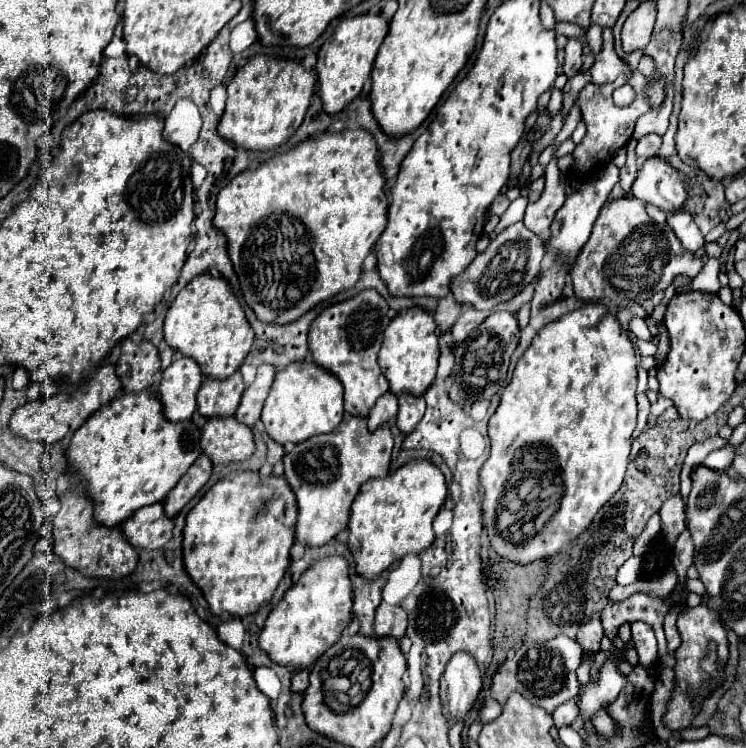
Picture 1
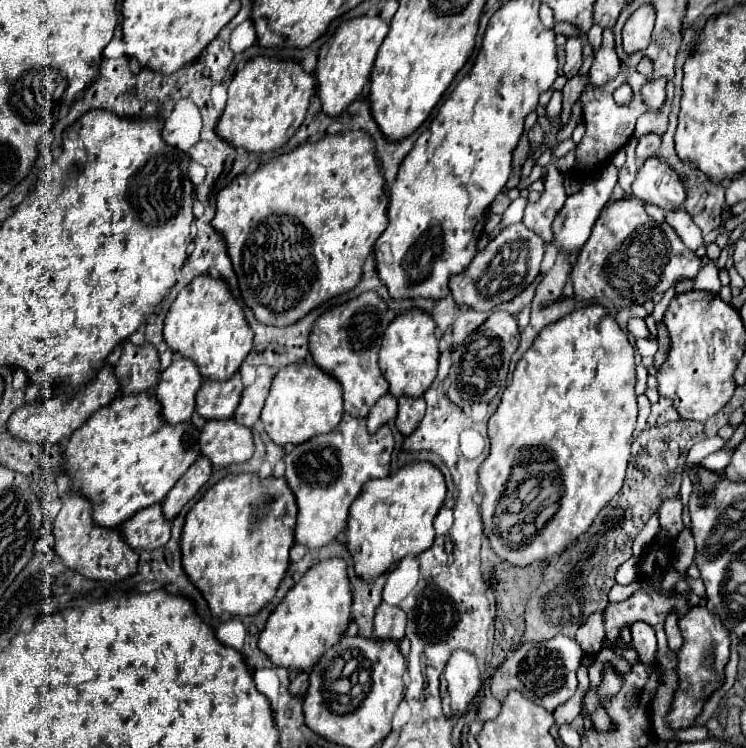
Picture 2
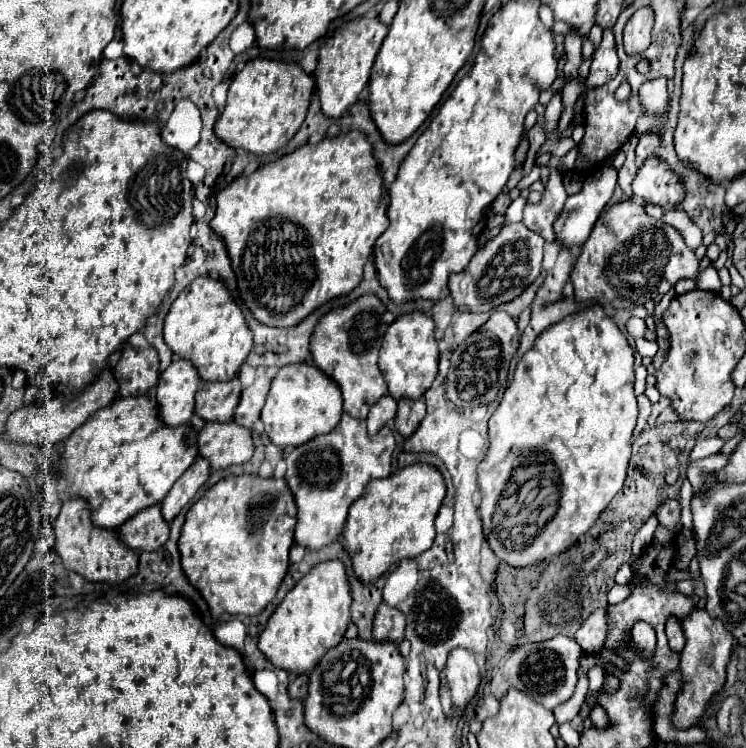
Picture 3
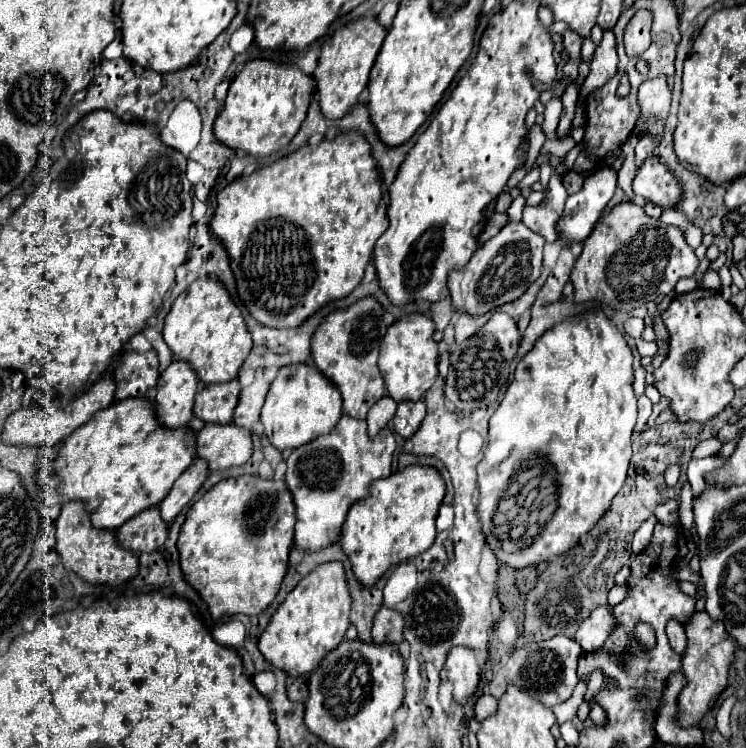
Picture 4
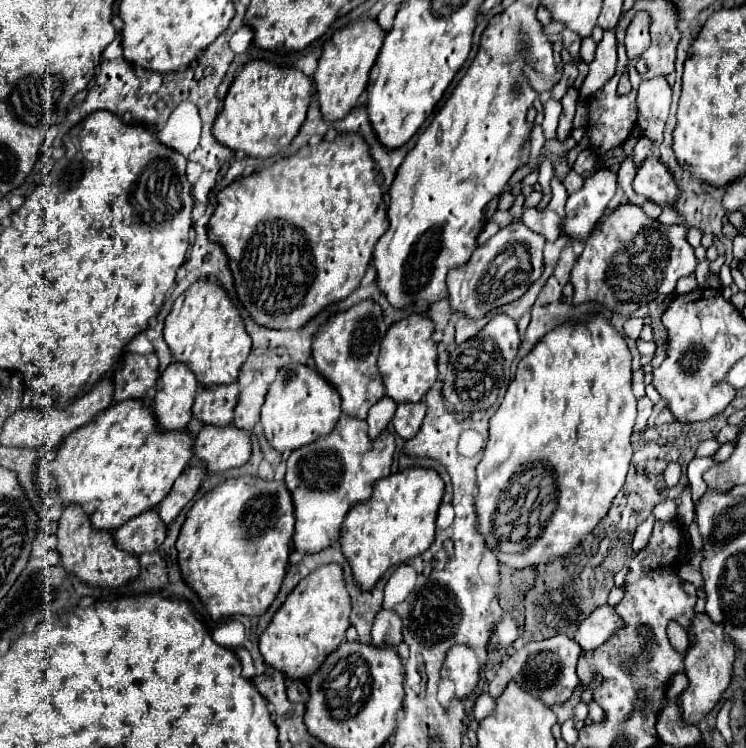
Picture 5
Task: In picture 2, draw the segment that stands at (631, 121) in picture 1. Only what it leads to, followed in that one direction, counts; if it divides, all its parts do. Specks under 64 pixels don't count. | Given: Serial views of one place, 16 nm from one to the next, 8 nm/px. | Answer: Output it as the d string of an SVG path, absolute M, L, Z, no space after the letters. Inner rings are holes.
M628 68L628 72L632 78L616 78L614 82L602 86L588 84L578 98L578 104L582 106L582 122L586 124L586 136L576 146L576 164L574 164L576 176L586 176L586 178L596 176L596 172L600 172L600 168L604 168L612 160L612 156L628 142L628 138L634 132L638 116L642 116L648 110L648 106L640 98L640 72L636 68ZM624 82L630 82L630 86L634 88L634 100L630 102L628 108L614 108L612 92Z

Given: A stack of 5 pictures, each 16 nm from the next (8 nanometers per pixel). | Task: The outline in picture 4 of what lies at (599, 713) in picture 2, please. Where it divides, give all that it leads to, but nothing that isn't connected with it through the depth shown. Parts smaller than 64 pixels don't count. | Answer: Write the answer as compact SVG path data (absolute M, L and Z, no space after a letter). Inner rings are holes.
M592 702L589 704L590 712L589 718L596 724L596 726L604 726L606 724L606 712L604 712L604 708L598 705L596 702Z

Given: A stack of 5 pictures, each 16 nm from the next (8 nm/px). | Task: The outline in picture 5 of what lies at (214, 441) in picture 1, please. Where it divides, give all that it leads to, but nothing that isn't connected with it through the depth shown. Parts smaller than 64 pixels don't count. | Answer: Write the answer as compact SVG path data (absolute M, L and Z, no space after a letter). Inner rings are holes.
M228 424L228 428L202 428L196 436L194 450L206 462L208 472L224 472L250 460L250 432L242 432L234 424Z

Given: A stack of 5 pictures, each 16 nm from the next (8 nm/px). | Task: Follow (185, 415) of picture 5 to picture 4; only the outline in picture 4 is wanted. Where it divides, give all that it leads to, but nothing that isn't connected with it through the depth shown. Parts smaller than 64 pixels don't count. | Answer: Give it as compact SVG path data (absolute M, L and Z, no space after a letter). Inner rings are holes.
M174 360L158 378L156 384L156 412L160 416L160 422L164 422L166 426L184 426L190 422L192 418L192 408L194 408L194 396L198 390L200 380L196 378L196 370L184 362L184 360Z

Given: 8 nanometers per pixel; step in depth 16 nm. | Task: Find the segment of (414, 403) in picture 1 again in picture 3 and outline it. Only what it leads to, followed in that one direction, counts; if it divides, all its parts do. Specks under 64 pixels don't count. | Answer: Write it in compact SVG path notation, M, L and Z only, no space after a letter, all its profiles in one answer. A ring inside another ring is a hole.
M400 398L398 400L398 414L394 418L394 424L396 424L396 430L408 438L416 426L420 424L420 420L424 418L426 414L426 404L424 404L424 398L420 400L412 400L412 398Z

